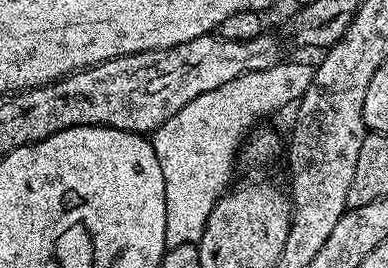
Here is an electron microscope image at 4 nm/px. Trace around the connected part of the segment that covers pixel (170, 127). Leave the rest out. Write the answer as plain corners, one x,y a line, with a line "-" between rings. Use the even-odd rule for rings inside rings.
281,60
273,68
237,76
237,80
229,80
229,84
213,88
213,92
205,92
205,96
197,96
197,100
189,100
177,116
169,116
165,124
153,131
150,140
161,164
161,176
165,176
168,247
199,243
217,200
232,185
235,154
237,158
245,139
262,123
259,122
262,118
277,113
290,102
291,105
298,103
314,75
312,63

